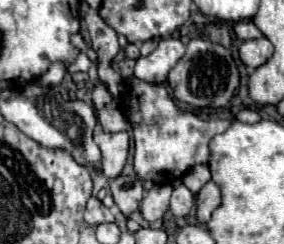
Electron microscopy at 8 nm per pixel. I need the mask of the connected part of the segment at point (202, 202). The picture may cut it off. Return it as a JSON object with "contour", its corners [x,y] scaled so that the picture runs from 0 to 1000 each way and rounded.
{"contour":[[[729,746],[701,787],[694,787],[694,902],[708,918],[729,918],[743,893],[750,861],[778,836],[778,787],[757,746]]]}

